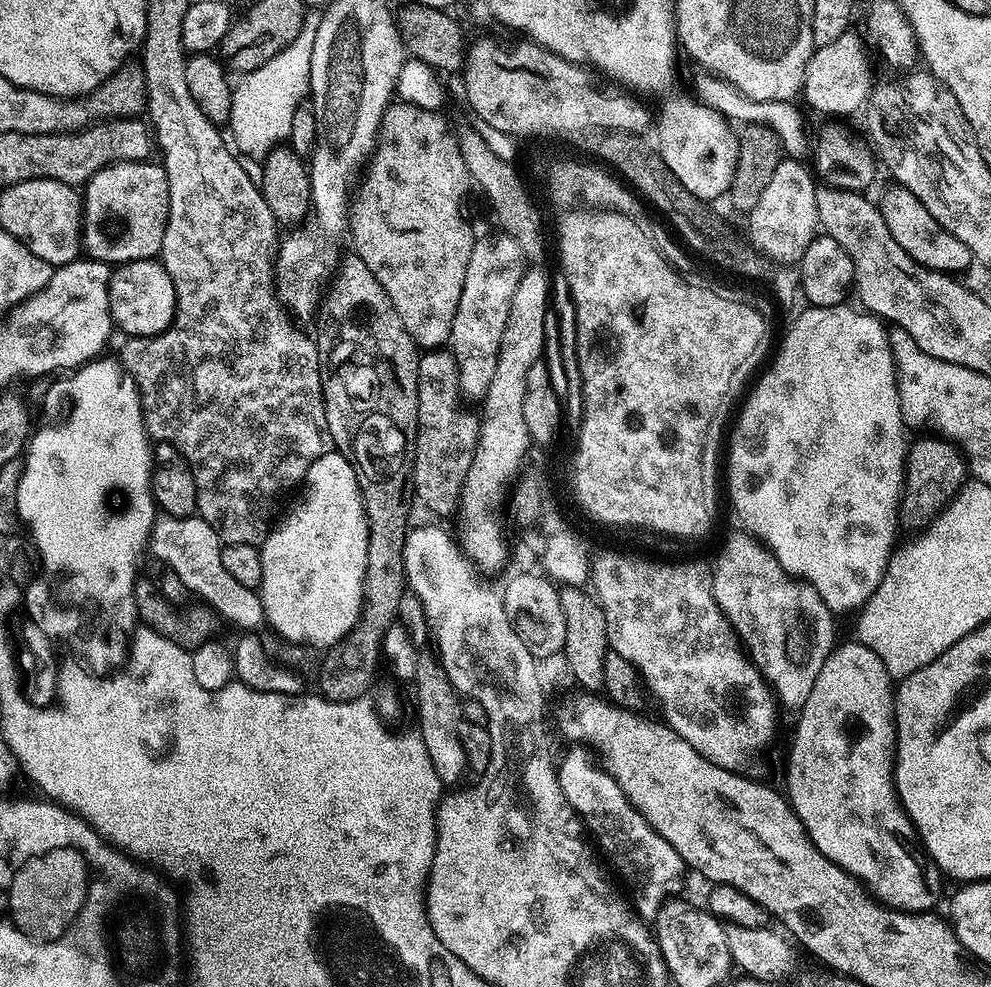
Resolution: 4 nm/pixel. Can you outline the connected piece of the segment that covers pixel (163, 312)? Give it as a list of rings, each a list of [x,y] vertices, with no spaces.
[[[159,259],[131,260],[128,264],[119,265],[112,275],[112,281],[108,284],[108,297],[112,310],[112,323],[117,329],[125,332],[125,337],[139,338],[142,336],[156,336],[172,324],[176,316],[176,291],[170,274],[166,274],[163,264]]]

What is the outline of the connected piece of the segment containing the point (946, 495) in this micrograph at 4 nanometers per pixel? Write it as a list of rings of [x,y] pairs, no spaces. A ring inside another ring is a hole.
[[[940,434],[912,440],[908,446],[908,459],[904,465],[904,490],[900,497],[898,524],[909,528],[912,534],[927,529],[969,479],[968,461],[961,449],[952,440]]]

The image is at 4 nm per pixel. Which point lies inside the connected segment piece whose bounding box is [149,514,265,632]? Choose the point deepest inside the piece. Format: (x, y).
(190, 547)

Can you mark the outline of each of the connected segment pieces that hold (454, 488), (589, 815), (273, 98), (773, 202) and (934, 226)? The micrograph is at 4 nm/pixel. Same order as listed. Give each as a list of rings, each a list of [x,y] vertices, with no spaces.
[[[447,347],[425,351],[418,366],[418,418],[416,456],[412,459],[414,496],[436,516],[448,516],[465,491],[471,462],[480,437],[481,417],[464,405],[460,389],[460,367]]]
[[[572,746],[564,757],[559,757],[556,777],[562,786],[562,794],[566,794],[566,802],[570,802],[572,809],[580,817],[585,829],[596,835],[595,843],[600,843],[599,851],[608,855],[610,863],[616,867],[618,875],[624,879],[628,887],[627,895],[637,916],[645,922],[655,921],[658,910],[667,900],[679,897],[684,888],[684,860],[642,818],[642,814],[628,800],[626,794],[618,786],[616,779],[608,769],[599,764],[587,752],[587,747]]]
[[[308,18],[298,38],[278,53],[266,66],[245,72],[235,81],[232,89],[232,109],[228,124],[232,128],[231,139],[236,139],[235,147],[248,156],[263,158],[281,142],[287,141],[290,122],[294,122],[294,110],[309,95],[310,54],[314,54],[314,38],[320,25],[319,19]]]
[[[800,158],[781,159],[778,170],[774,170],[770,182],[766,182],[766,190],[762,190],[762,198],[758,198],[758,206],[746,216],[751,243],[773,262],[800,262],[803,252],[818,235],[818,180],[813,169],[809,165],[807,168],[804,162]]]
[[[899,186],[891,187],[878,200],[878,207],[886,226],[890,226],[890,234],[894,234],[894,242],[898,242],[898,246],[902,246],[902,250],[906,250],[906,254],[910,254],[914,262],[933,268],[935,272],[949,274],[961,274],[968,267],[973,267],[972,252],[966,242],[958,242],[958,238],[954,238],[950,230],[943,228],[934,218],[934,214],[926,210],[924,203],[914,194],[910,194],[910,190]]]

